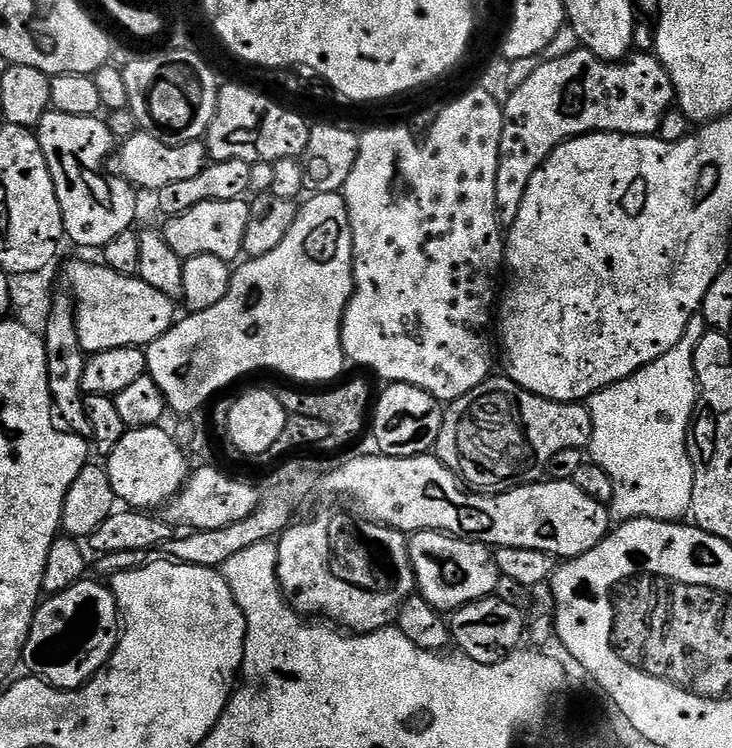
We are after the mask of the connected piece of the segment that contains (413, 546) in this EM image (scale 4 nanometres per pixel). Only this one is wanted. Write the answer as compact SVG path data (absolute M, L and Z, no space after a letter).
M417 532L409 539L408 549L419 595L423 596L426 602L430 602L430 606L439 608L445 614L475 600L485 600L496 591L501 573L496 565L493 549L487 544L450 536L447 532Z

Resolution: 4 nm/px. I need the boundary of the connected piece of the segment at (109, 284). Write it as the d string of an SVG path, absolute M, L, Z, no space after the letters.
M84 260L74 261L68 268L68 284L72 287L70 295L76 305L78 342L82 342L82 350L86 354L119 348L144 348L162 338L162 334L166 334L178 319L177 305L166 294L162 294L162 290L154 290L154 286L139 276L118 274L103 262L87 264Z

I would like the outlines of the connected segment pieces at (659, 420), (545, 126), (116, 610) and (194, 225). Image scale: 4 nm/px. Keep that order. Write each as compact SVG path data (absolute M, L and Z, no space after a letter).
M703 316L690 318L686 334L662 358L622 382L598 390L586 401L592 419L592 441L586 452L591 463L602 466L610 474L610 482L614 482L610 512L617 521L643 518L680 522L692 511L694 470L688 453L688 433L698 391L694 350L705 330Z
M577 50L574 53L566 54L564 57L540 62L534 74L527 78L526 82L522 83L522 86L509 91L506 97L508 97L508 101L505 99L502 104L504 125L502 126L502 142L498 146L498 178L494 178L494 202L496 203L496 215L500 217L501 221L511 222L514 218L518 218L518 210L522 210L522 198L526 198L526 190L530 186L530 178L534 178L534 174L543 166L546 158L550 158L550 154L554 154L554 150L559 144L565 144L567 140L573 140L579 136L588 136L591 132L616 132L620 136L657 135L663 119L674 108L676 91L670 82L670 74L665 70L662 62L655 54L636 54L619 62L609 62L598 58L593 52Z
M85 578L66 590L51 593L37 608L32 619L22 664L23 667L28 667L27 671L31 675L40 677L48 684L53 684L55 688L65 690L83 688L108 663L121 638L122 617L120 608L116 604L116 596L107 583L96 580Z
M247 199L198 202L198 206L190 206L190 210L182 214L167 217L162 231L166 242L170 242L170 250L174 250L174 254L178 254L183 261L198 254L214 254L223 260L236 262L244 251L246 222L250 222L250 203Z

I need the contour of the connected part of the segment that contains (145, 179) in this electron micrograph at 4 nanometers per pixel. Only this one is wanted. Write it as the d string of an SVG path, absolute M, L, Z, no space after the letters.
M137 130L129 140L119 145L118 150L113 151L110 172L113 177L125 180L137 190L145 188L149 194L155 194L162 186L170 186L170 182L183 182L186 178L202 174L209 163L207 147L200 140L188 141L182 145L166 145L148 132Z

